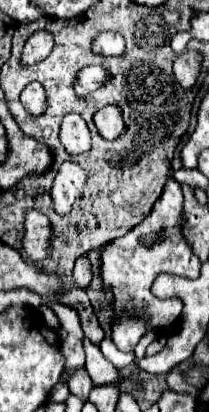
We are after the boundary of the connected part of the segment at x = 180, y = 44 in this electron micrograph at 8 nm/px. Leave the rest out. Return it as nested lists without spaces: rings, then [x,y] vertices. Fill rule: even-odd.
[[[178,32],[175,37],[173,37],[173,41],[171,41],[171,49],[175,51],[175,53],[183,53],[185,49],[187,49],[187,43],[191,39],[190,32]]]

